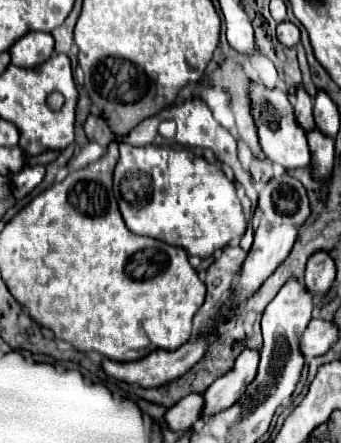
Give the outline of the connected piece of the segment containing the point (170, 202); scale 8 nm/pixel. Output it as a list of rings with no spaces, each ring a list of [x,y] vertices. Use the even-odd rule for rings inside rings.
[[[121,143],[119,153],[121,157],[117,161],[113,175],[113,191],[129,231],[159,239],[175,247],[183,247],[189,255],[197,255],[201,259],[211,257],[217,249],[223,249],[229,241],[239,239],[245,233],[247,221],[243,217],[235,185],[225,177],[221,167],[207,163],[203,157],[195,155],[189,149],[175,151],[171,147],[157,147],[157,145],[133,147]]]

